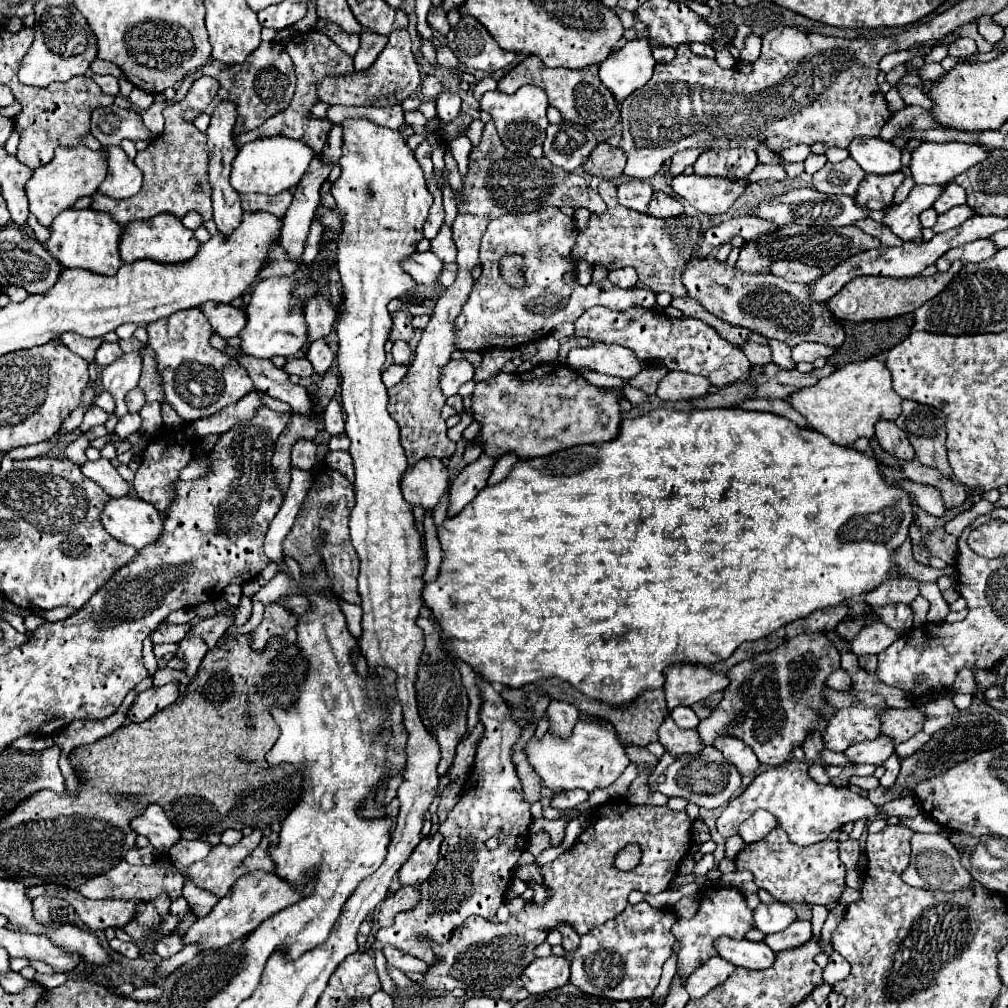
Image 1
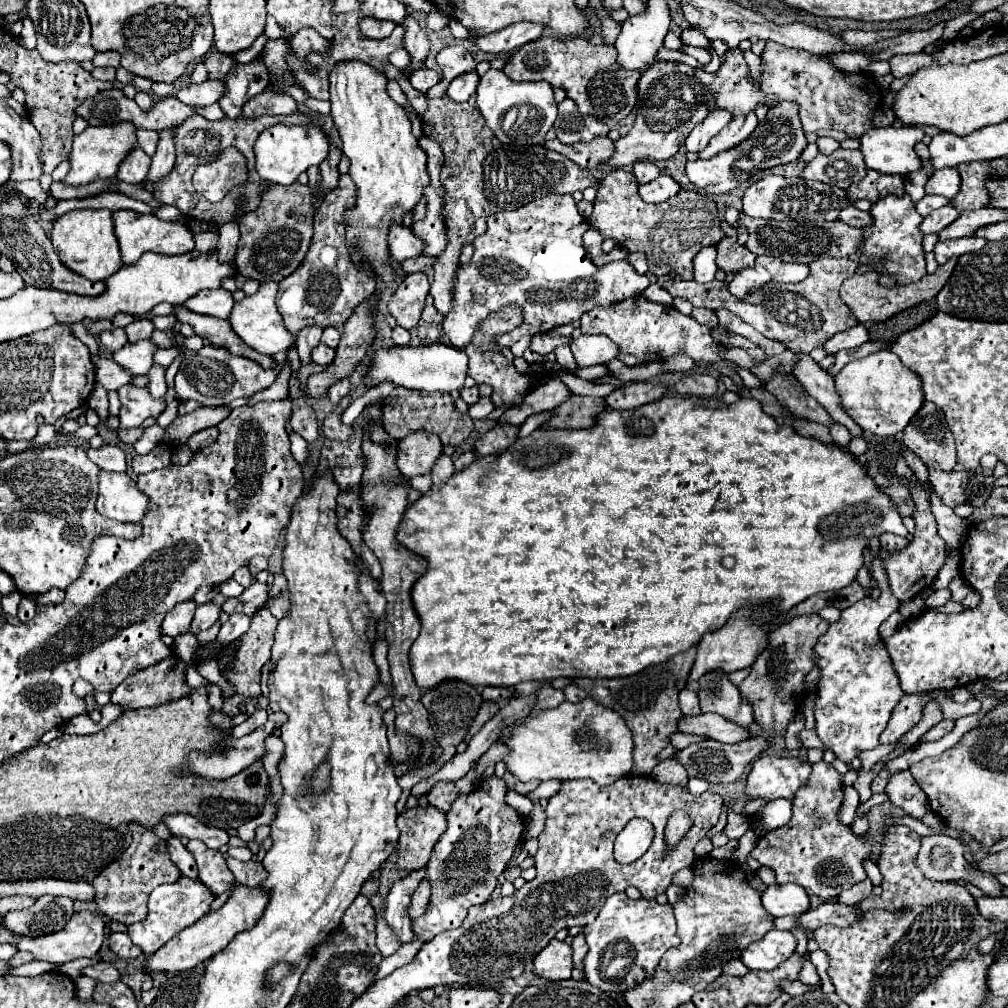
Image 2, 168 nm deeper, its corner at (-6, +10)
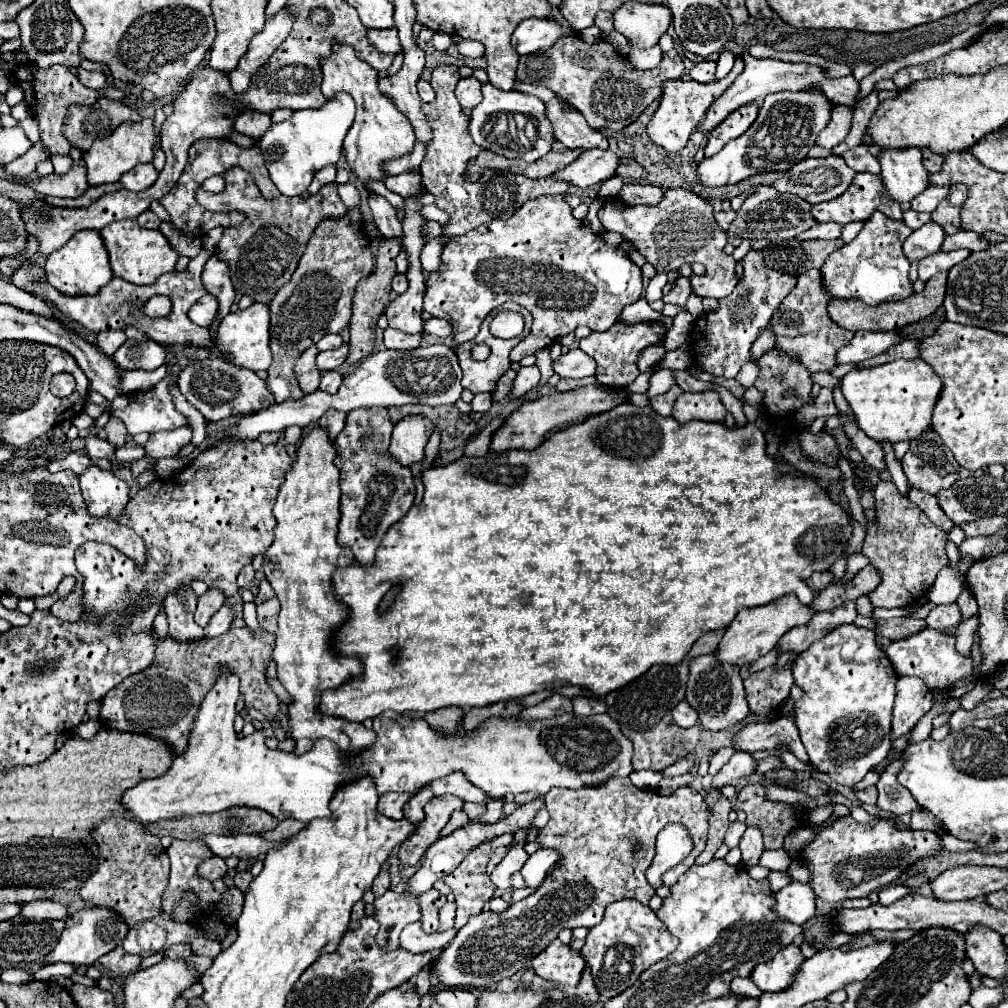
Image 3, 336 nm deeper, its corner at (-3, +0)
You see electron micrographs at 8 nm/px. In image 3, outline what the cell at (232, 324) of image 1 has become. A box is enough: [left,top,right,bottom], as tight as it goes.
[188,295,218,327]

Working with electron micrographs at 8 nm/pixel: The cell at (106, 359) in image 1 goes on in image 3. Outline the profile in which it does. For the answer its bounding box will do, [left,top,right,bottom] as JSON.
[96,331,126,357]

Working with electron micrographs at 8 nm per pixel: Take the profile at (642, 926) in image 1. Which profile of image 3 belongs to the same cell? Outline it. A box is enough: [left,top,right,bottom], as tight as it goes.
[580,899,678,999]

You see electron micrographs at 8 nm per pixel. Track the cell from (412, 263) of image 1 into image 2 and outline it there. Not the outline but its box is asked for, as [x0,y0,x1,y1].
[389,225,425,261]

